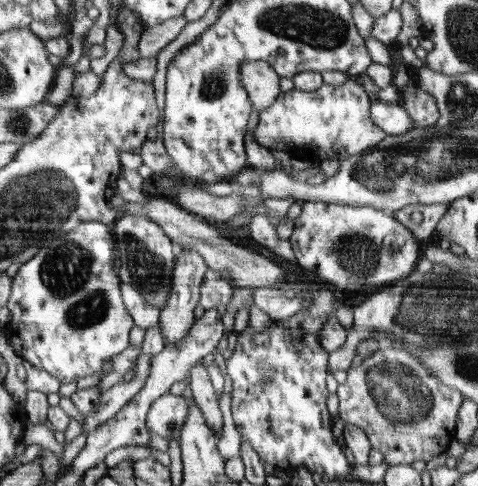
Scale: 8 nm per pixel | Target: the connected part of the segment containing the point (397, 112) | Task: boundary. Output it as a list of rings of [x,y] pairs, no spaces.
[[[380,100],[374,102],[371,117],[375,124],[391,136],[406,134],[415,126],[410,114],[400,105],[393,106]]]

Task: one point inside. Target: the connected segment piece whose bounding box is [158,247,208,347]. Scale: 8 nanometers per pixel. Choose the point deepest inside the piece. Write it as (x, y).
(176, 318)

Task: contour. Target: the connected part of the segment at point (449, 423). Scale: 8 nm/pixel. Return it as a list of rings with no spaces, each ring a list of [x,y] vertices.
[[[392,346],[382,347],[357,368],[350,368],[346,382],[337,388],[339,399],[339,417],[346,423],[354,424],[368,435],[371,446],[383,454],[383,460],[390,465],[412,465],[417,460],[428,462],[432,456],[438,456],[448,450],[454,440],[456,416],[461,410],[462,392],[458,391],[433,374],[416,355],[408,350],[394,349]]]

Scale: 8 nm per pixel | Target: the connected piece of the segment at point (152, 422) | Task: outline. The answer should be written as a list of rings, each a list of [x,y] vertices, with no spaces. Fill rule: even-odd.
[[[168,392],[152,403],[145,426],[148,432],[154,431],[163,438],[169,433],[172,439],[179,442],[186,414],[188,414],[188,401],[182,395],[172,395]]]

